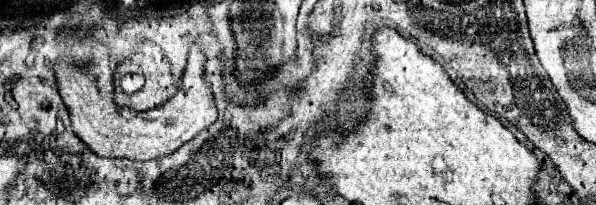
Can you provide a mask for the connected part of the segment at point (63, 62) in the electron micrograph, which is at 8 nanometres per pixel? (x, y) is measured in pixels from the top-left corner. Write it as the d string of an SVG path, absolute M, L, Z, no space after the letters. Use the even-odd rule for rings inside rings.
M103 43L95 45L95 59L89 69L81 71L71 57L61 55L55 63L55 73L57 73L59 93L71 113L73 131L89 145L89 149L95 155L145 161L173 153L185 141L193 139L199 131L207 129L211 123L217 121L213 95L203 81L203 65L205 57L199 45L191 45L181 87L165 105L149 111L125 109L113 101L113 69L109 65L109 53Z

